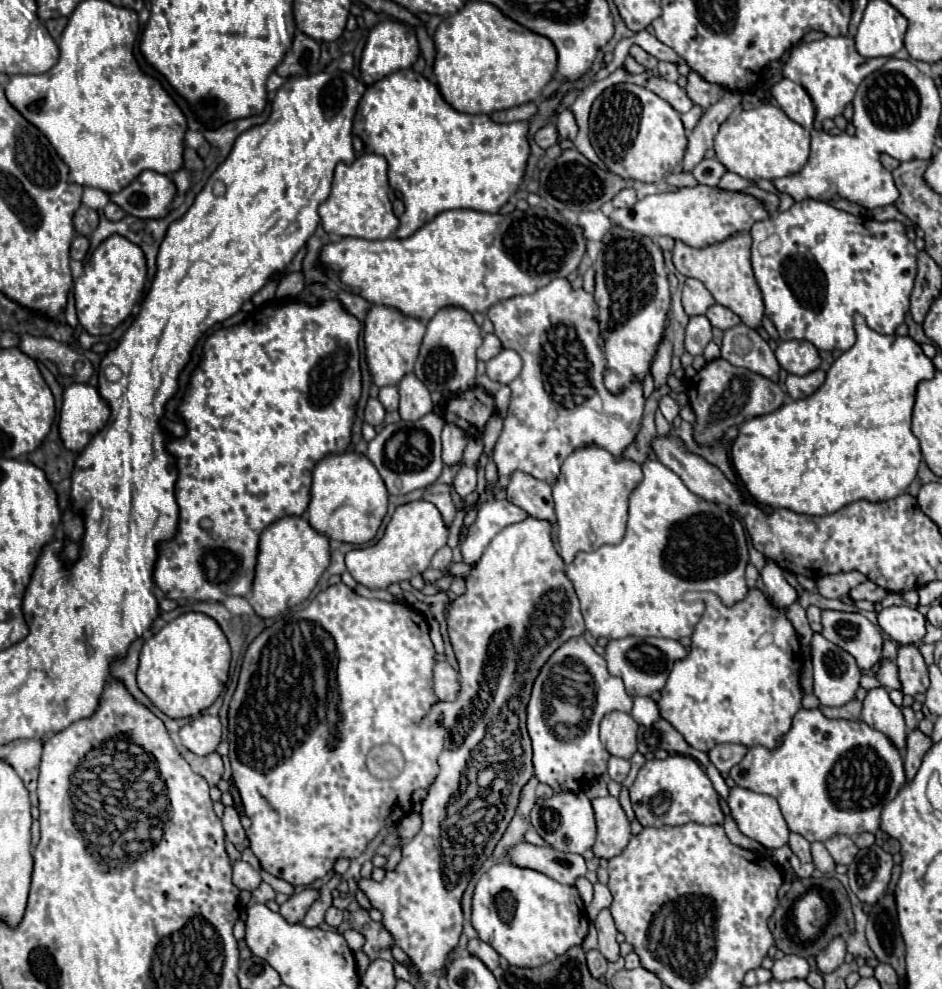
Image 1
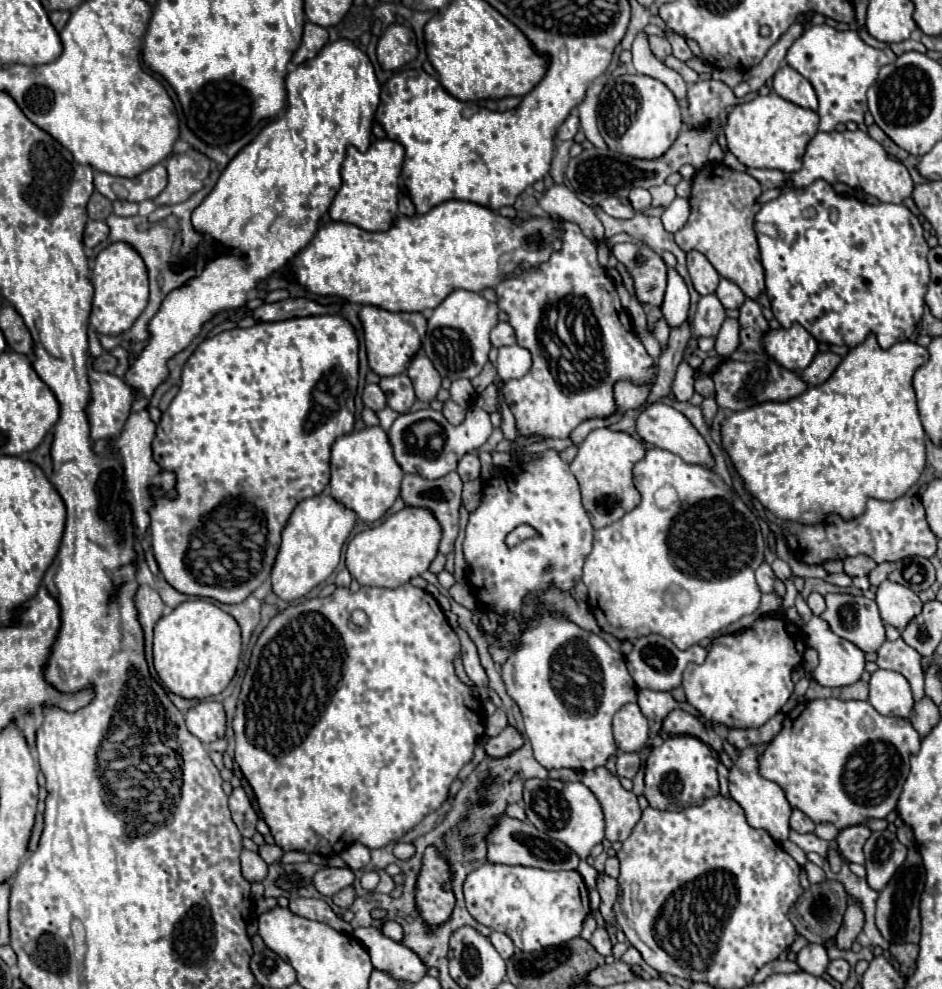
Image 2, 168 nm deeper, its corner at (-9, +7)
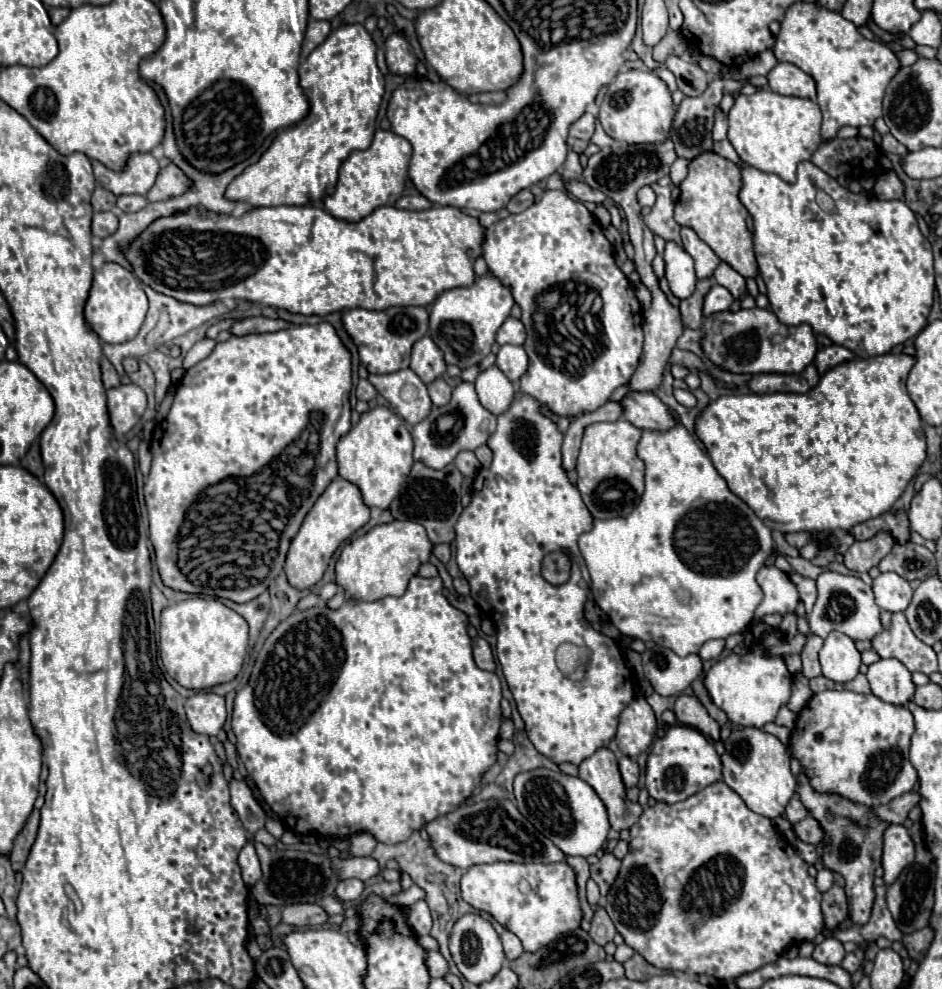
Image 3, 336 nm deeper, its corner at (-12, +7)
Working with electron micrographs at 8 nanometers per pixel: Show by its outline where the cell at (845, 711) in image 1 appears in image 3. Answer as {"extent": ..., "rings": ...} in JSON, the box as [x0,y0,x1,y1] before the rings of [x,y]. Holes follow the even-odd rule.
{"extent":[839,674,871,694],"rings":[[[863,674],[855,676],[855,680],[851,680],[851,682],[845,682],[845,684],[841,684],[839,688],[853,690],[853,692],[861,692],[861,694],[869,694],[869,692],[871,692],[871,688],[869,688],[869,682],[867,682],[867,678],[865,678]]]}

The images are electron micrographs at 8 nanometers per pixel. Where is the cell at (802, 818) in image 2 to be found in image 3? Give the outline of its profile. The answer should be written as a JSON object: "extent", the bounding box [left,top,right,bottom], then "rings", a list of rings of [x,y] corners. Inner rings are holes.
{"extent":[785,794,809,824],"rings":[[[793,794],[793,798],[791,798],[789,804],[787,804],[785,818],[787,818],[791,824],[797,824],[797,822],[803,820],[807,814],[809,814],[809,810],[807,810],[807,808],[803,806],[803,802],[799,800],[799,794]]]}

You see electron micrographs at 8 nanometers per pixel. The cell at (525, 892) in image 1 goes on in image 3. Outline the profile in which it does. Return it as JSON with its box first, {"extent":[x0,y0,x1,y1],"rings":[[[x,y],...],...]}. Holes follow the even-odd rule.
{"extent":[461,862,583,952],"rings":[[[493,862],[471,866],[461,878],[461,896],[477,910],[491,914],[503,928],[513,932],[527,952],[535,952],[559,934],[577,930],[583,918],[575,872],[567,862],[515,864]]]}

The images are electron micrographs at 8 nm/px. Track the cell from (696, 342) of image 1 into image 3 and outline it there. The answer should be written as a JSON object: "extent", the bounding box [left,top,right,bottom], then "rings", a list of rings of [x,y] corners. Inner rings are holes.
{"extent":[703,284,733,318],"rings":[[[715,284],[709,294],[705,296],[705,304],[703,304],[703,316],[709,318],[713,314],[719,314],[719,312],[725,312],[729,310],[729,306],[733,304],[733,296],[727,292],[727,288]]]}

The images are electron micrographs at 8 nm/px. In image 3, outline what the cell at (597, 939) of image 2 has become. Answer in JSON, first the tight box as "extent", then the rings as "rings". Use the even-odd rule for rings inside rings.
{"extent":[589,908,615,946],"rings":[[[597,908],[597,910],[595,910],[595,918],[593,918],[593,922],[591,922],[589,936],[591,936],[599,946],[605,946],[607,942],[613,940],[613,936],[615,936],[615,926],[613,926],[609,914],[605,912],[605,908]]]}

